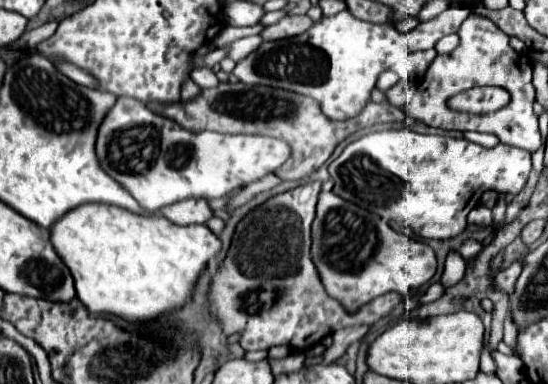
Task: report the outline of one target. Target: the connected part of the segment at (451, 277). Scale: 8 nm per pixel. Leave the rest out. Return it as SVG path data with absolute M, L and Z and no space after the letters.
M453 250L453 252L449 252L449 256L447 256L445 272L443 272L443 276L441 276L441 284L443 284L443 288L447 290L447 288L455 286L463 276L465 276L463 258L461 258L459 254L455 254L455 250Z

